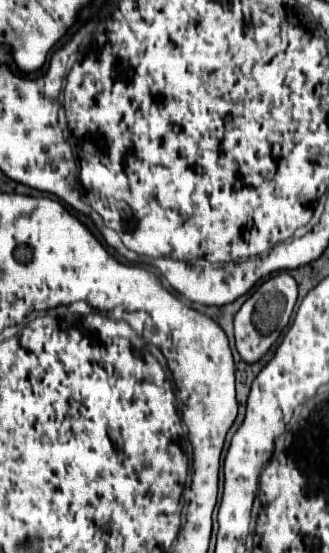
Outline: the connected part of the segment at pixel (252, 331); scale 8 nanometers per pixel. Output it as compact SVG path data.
M281 272L265 280L235 314L235 346L245 362L257 362L279 338L283 328L289 324L297 302L297 282L289 272Z

